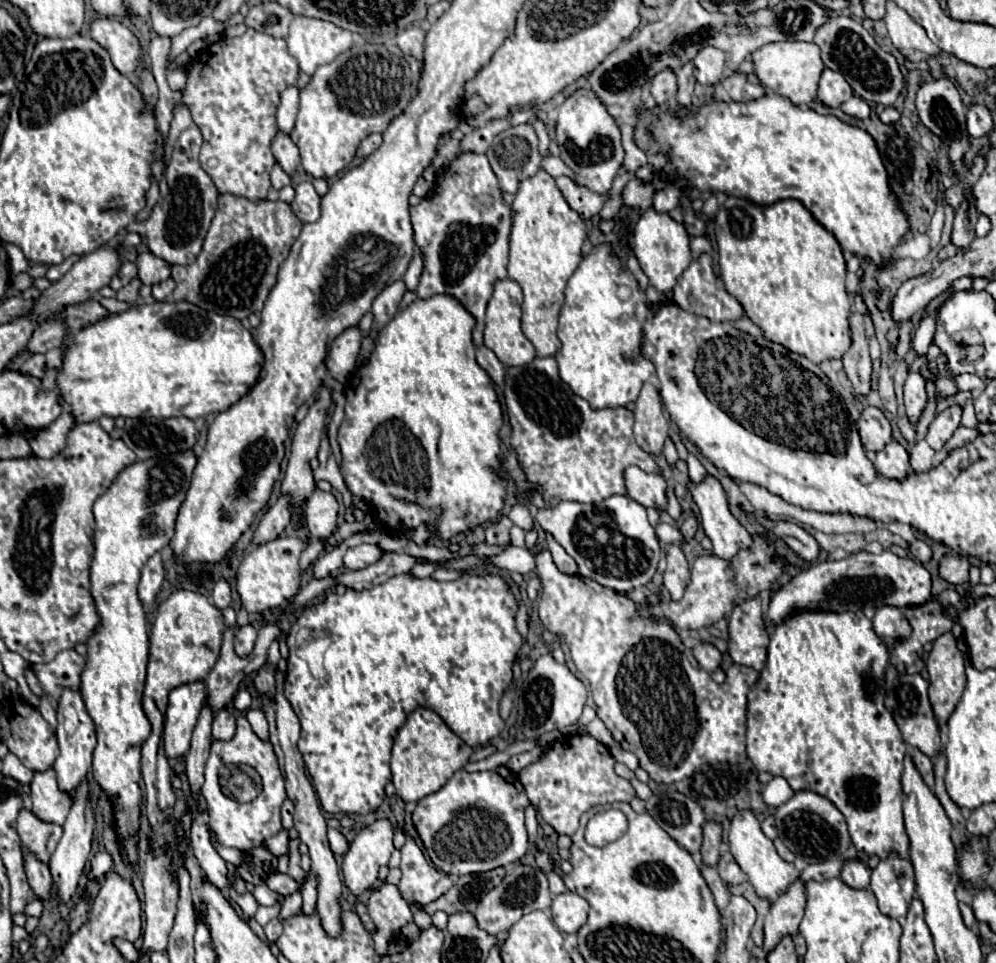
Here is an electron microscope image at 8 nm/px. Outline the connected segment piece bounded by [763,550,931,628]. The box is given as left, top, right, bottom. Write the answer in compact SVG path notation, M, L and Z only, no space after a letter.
M883 550L881 554L869 554L869 552L855 552L839 562L819 562L807 570L801 570L797 576L793 576L787 584L779 586L777 592L771 594L769 608L763 614L765 628L775 628L783 620L795 616L797 612L855 612L863 610L867 604L879 608L879 606L895 606L895 608L907 608L907 606L919 606L925 604L931 598L931 576L923 568L923 564L911 560L911 558L899 558L889 550Z

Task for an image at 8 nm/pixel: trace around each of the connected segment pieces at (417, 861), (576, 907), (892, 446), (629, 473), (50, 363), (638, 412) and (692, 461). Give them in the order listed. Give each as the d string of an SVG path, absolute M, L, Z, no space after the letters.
M407 838L405 846L401 848L401 872L403 878L399 888L407 902L419 902L425 906L451 888L451 876L429 866L413 838Z
M563 892L553 898L551 912L553 912L553 922L557 924L559 932L563 934L573 934L577 932L589 916L589 902L573 892Z
M891 440L881 452L877 452L873 466L885 478L905 480L909 474L909 454L897 440Z
M629 466L625 470L627 496L639 502L645 508L667 508L667 484L659 474L647 474L637 466Z
M54 348L45 353L47 361L47 369L60 368L63 359L63 351L61 348Z
M651 382L643 384L633 412L635 412L633 434L637 444L651 454L659 454L669 434L669 420L663 416L659 390Z
M689 452L687 464L689 464L689 476L693 476L693 480L701 480L701 472L705 472L705 468L703 468L703 464L697 460L695 454Z

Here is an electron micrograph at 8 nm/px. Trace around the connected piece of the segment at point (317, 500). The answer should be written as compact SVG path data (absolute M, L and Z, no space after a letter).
M319 488L307 500L305 520L307 528L317 538L329 538L337 528L337 510L339 504L331 492L321 492Z

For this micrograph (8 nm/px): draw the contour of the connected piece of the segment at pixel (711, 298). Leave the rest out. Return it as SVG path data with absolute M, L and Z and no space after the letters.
M703 254L699 260L693 260L691 266L681 274L681 280L677 280L673 288L673 300L681 310L691 312L695 316L705 316L711 322L737 322L739 318L745 316L743 306L733 296L729 298L725 290L717 288L717 278L715 278L709 254Z

